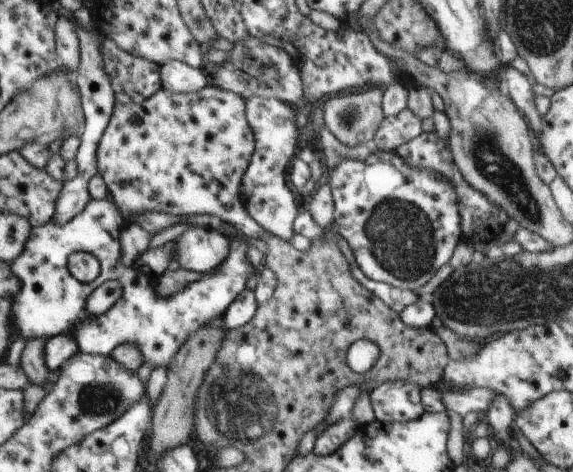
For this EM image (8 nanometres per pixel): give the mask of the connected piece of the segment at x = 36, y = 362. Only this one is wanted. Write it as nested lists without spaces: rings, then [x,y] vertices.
[[[31,338],[22,353],[21,365],[33,384],[45,385],[52,375],[46,360],[46,343],[45,338]]]

